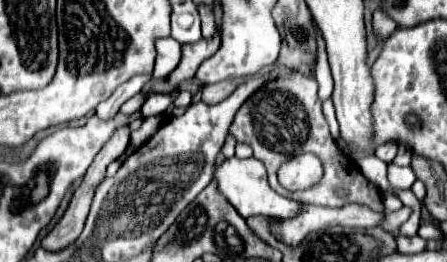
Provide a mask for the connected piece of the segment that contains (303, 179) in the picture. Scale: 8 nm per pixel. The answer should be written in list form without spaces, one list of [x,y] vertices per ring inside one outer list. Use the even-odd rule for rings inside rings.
[[[303,154],[283,162],[277,174],[287,190],[307,190],[321,178],[321,160],[315,154]]]

